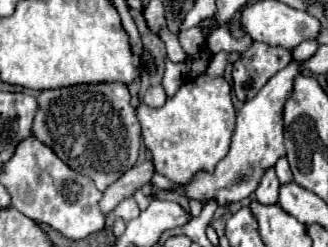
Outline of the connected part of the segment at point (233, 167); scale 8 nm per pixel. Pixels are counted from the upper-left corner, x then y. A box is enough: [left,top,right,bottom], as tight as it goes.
[183,62,299,208]

